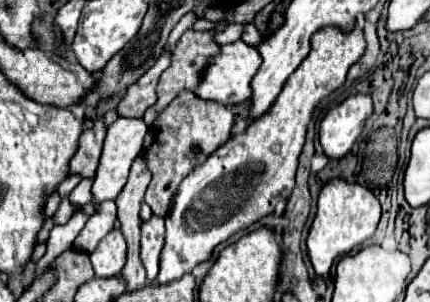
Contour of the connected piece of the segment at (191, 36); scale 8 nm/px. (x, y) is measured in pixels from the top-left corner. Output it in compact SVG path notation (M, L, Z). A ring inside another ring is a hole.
M216 21L216 23L214 23L214 29L210 29L210 31L192 31L192 29L188 29L188 31L178 39L176 47L172 49L172 63L170 63L170 67L162 73L162 77L160 77L160 81L158 81L158 101L156 101L156 105L152 105L152 107L144 113L146 125L152 125L152 121L158 117L158 113L160 113L162 109L166 109L166 107L174 101L174 97L176 97L180 91L194 91L194 89L198 87L202 73L204 73L204 69L208 67L208 61L210 61L214 55L220 53L220 45L214 41L214 37L216 37L218 33L222 33L226 27L228 27L228 21Z

